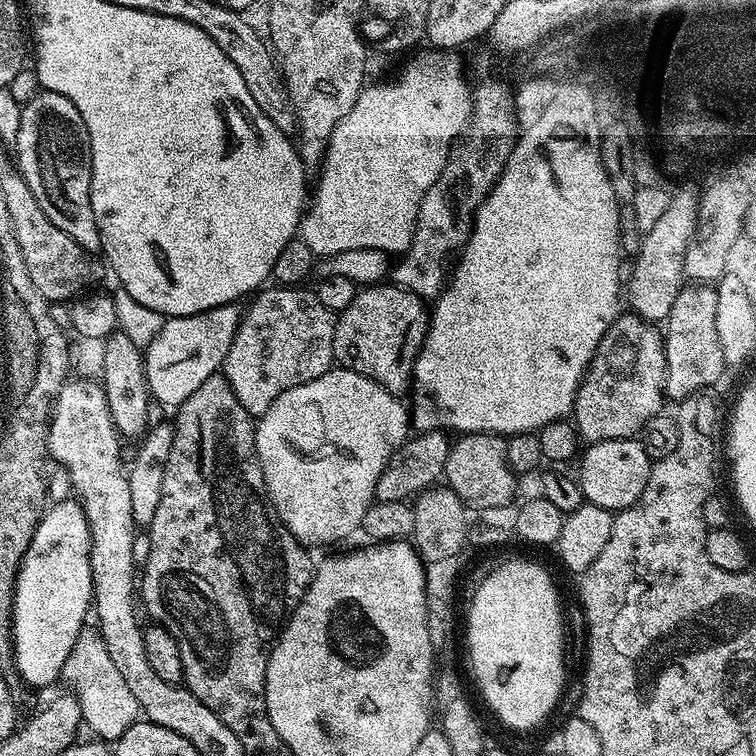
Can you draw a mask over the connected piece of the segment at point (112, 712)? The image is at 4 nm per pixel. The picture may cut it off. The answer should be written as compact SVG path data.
M85 627L74 642L74 650L70 650L70 658L66 658L66 666L62 673L63 683L68 683L82 710L82 721L93 732L93 737L104 742L115 742L131 724L137 723L141 715L134 694L130 694L130 686L110 658L110 650L106 650L106 642L95 627Z

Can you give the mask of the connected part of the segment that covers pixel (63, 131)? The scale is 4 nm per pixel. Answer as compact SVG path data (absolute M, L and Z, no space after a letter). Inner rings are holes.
M37 92L30 102L22 106L21 121L18 134L14 143L16 149L15 167L21 178L30 186L30 194L38 198L38 206L42 206L42 214L62 230L62 234L70 234L78 246L82 246L93 254L100 252L100 235L98 226L94 222L94 210L90 206L90 190L92 189L92 151L90 150L90 138L86 130L86 122L82 122L82 114L66 98L57 92Z

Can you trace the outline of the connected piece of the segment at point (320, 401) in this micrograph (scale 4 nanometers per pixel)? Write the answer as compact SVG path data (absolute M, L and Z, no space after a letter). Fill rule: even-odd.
M333 366L328 369L326 374L306 382L302 386L294 386L278 398L256 421L256 457L262 470L264 479L264 491L272 502L272 508L278 514L278 518L290 530L290 534L301 544L311 547L320 544L332 544L344 540L352 531L359 529L366 518L366 510L376 500L375 487L378 486L378 480L382 476L386 464L390 462L391 456L408 440L410 436L410 412L407 407L400 405L401 397L394 392L387 392L376 380L366 378L362 374L354 374L354 370L346 370L339 366Z

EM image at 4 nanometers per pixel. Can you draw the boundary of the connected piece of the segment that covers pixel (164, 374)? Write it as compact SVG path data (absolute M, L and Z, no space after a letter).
M239 303L214 306L205 312L165 319L162 330L143 349L145 378L151 399L160 404L178 406L206 382L206 378L221 371L230 342L240 326L242 308Z

